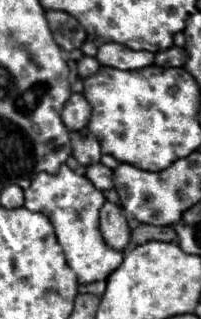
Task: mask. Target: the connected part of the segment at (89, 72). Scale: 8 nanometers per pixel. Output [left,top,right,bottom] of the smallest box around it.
[77,56,99,78]

